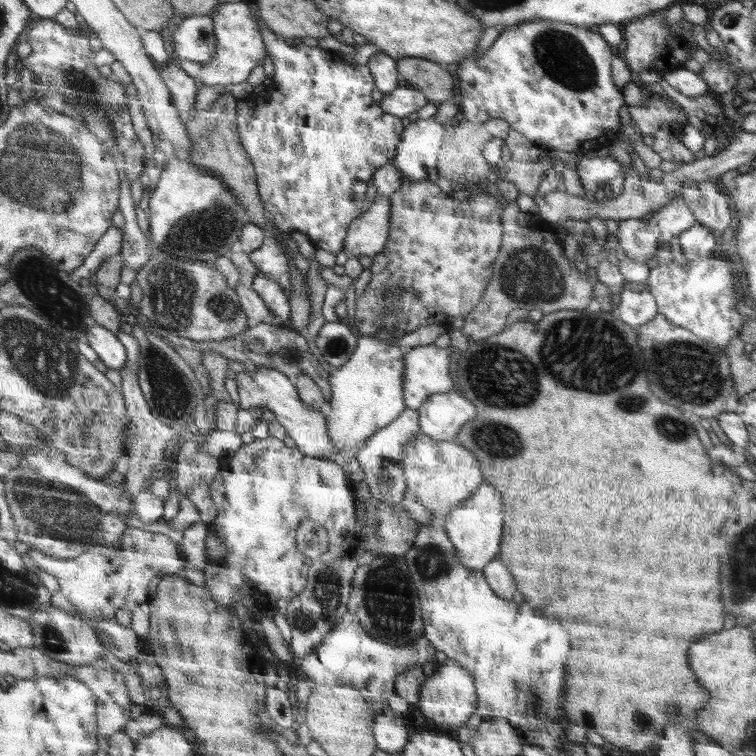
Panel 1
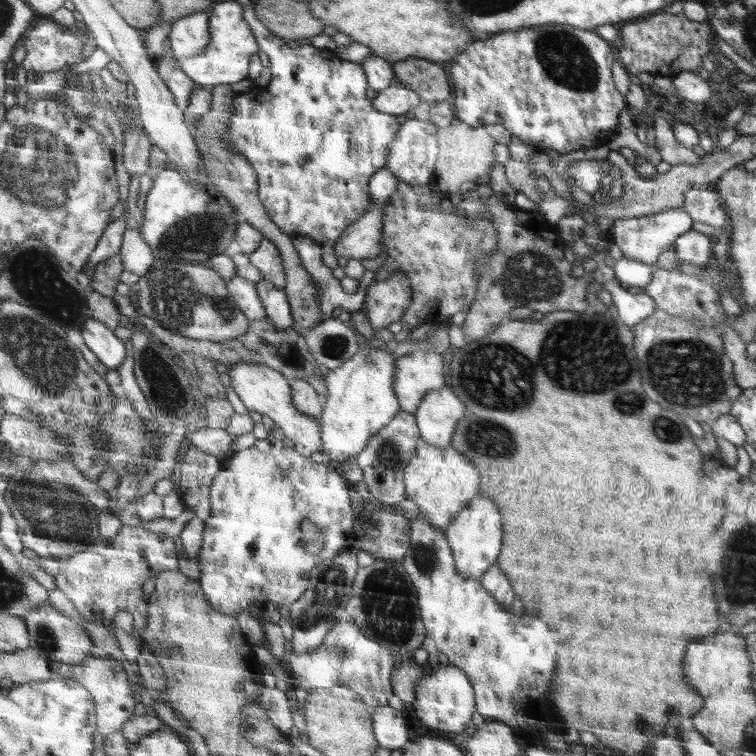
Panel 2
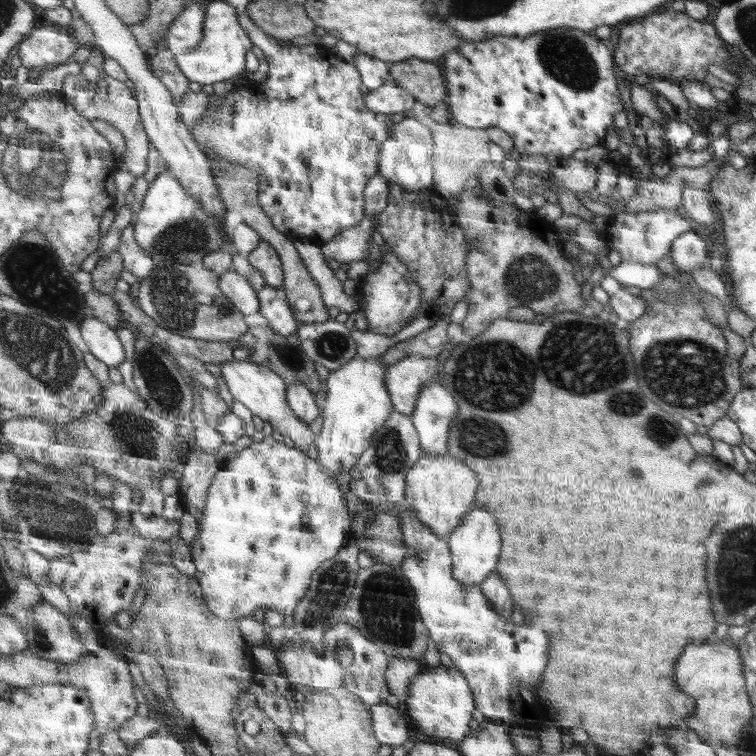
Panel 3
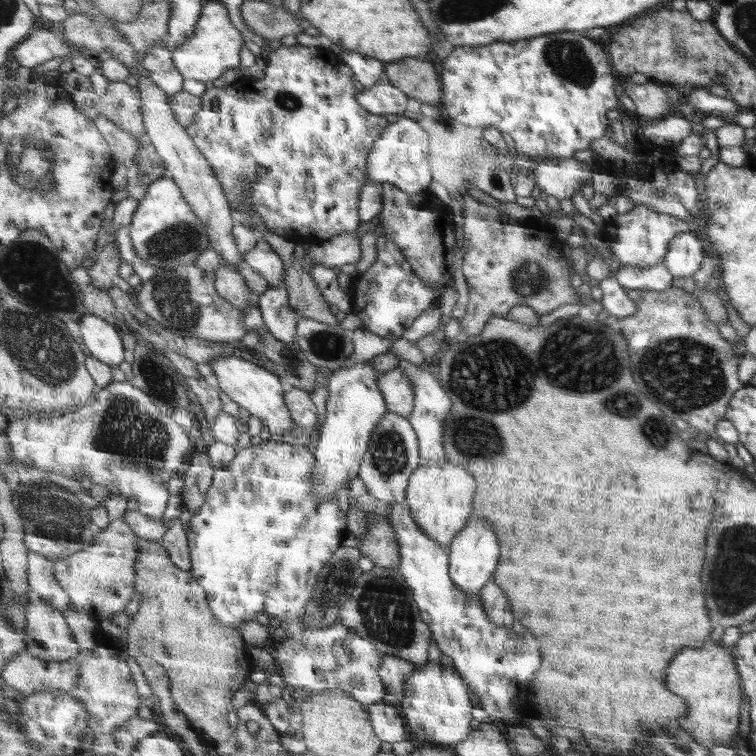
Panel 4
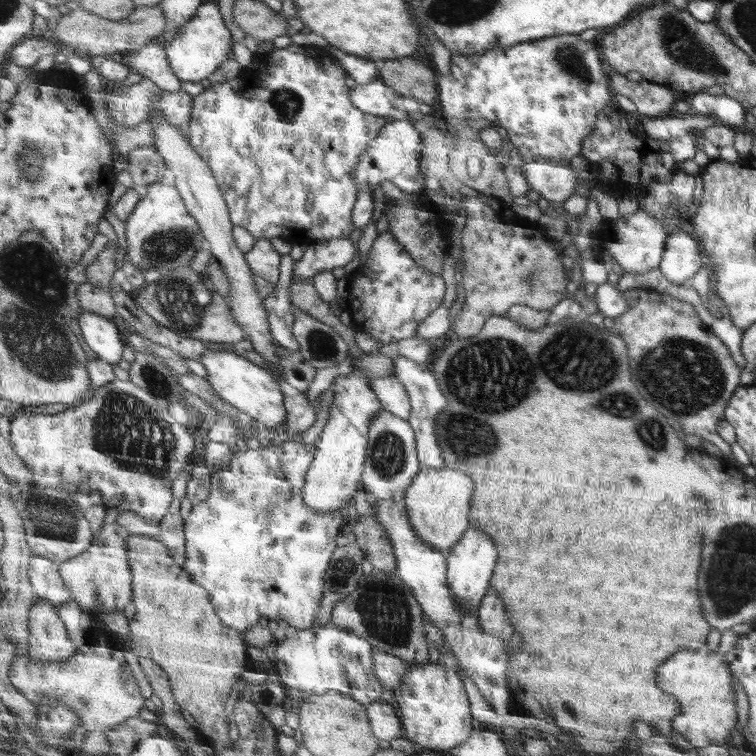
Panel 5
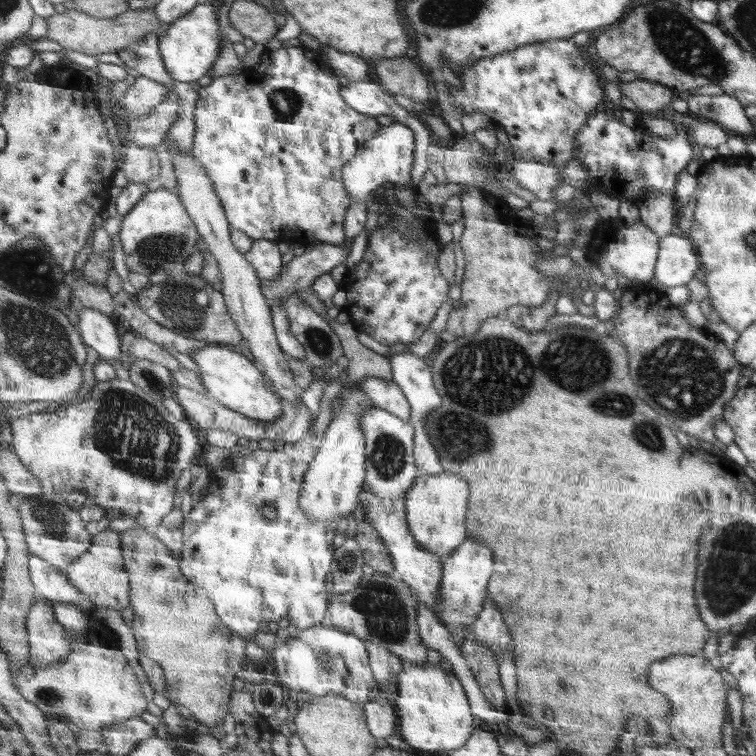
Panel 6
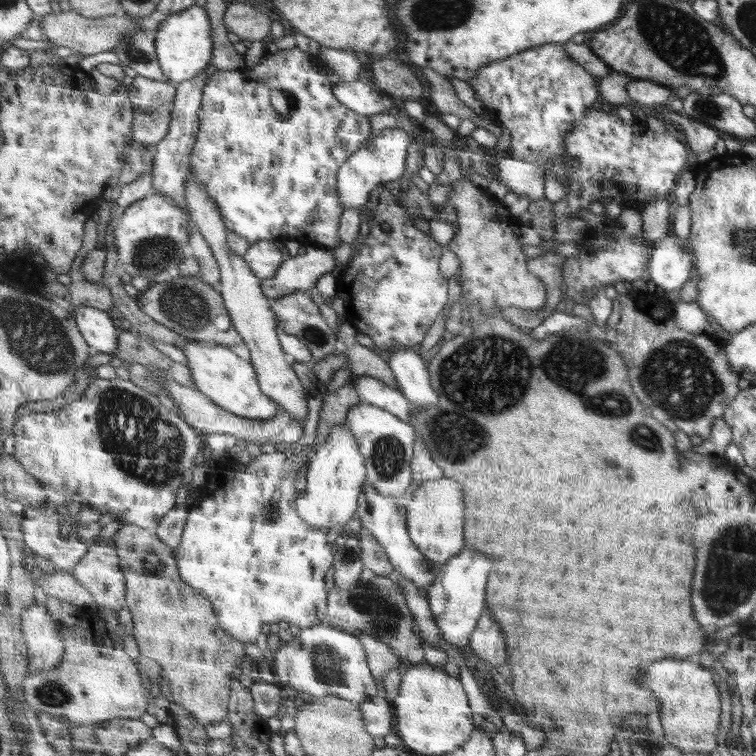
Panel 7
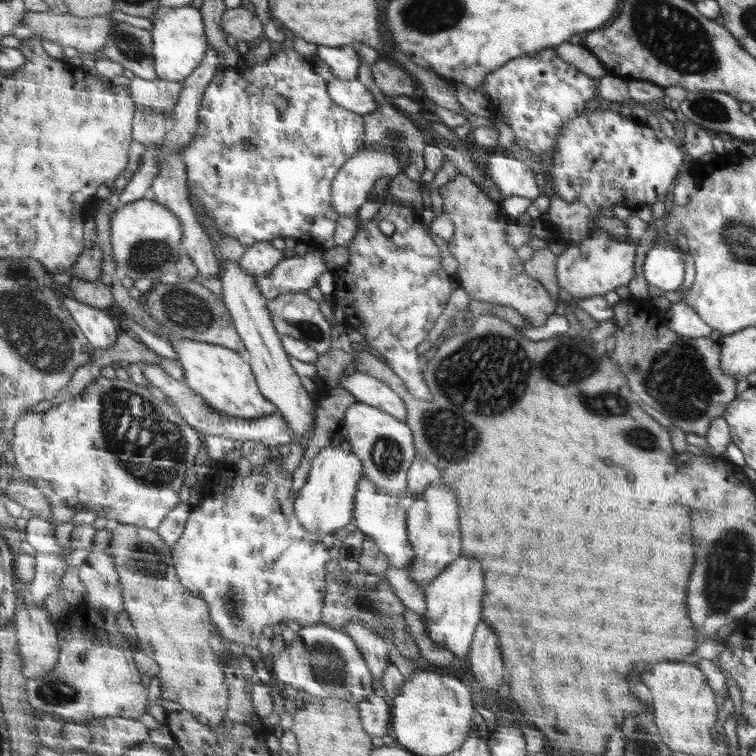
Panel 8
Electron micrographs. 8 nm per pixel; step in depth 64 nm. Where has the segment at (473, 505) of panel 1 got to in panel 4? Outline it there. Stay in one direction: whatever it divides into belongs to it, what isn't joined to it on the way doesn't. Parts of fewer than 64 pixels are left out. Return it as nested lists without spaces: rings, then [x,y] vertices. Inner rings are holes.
[[[469,517],[467,525],[453,538],[453,542],[448,546],[448,556],[450,562],[449,576],[458,589],[468,596],[480,596],[480,591],[494,574],[498,566],[498,540],[490,526],[482,518]]]

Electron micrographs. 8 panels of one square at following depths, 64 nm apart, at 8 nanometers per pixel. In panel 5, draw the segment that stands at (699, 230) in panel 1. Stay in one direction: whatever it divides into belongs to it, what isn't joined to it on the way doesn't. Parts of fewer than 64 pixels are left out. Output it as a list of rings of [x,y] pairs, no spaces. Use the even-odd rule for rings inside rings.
[[[690,230],[672,232],[665,238],[664,252],[659,264],[664,278],[674,286],[692,278],[702,266],[702,254],[698,241],[690,236]]]

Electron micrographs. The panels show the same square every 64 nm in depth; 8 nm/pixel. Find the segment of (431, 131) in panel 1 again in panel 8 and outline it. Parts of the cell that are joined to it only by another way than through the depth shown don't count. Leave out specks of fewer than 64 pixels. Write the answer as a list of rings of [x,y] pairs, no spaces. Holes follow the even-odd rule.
[[[390,131],[386,139],[374,143],[372,150],[360,150],[355,157],[350,158],[349,161],[341,166],[332,186],[332,203],[336,215],[342,217],[358,214],[360,206],[366,202],[368,192],[370,192],[370,188],[374,186],[374,182],[378,178],[392,178],[402,171],[398,152],[400,152],[400,146],[404,143],[404,134]]]

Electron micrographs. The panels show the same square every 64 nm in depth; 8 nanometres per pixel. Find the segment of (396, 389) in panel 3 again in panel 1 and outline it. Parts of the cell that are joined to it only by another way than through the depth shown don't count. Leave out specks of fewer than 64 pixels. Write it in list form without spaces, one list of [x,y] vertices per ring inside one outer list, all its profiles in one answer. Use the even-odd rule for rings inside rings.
[[[429,344],[408,349],[404,376],[406,408],[418,410],[434,393],[445,393],[454,386],[450,380],[450,349]]]

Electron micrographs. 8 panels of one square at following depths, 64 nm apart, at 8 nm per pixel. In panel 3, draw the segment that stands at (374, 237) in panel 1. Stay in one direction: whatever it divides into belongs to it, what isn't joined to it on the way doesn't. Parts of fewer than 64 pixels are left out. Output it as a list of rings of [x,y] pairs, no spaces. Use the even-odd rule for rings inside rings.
[[[377,216],[365,217],[353,228],[346,229],[338,237],[321,246],[325,260],[336,260],[339,263],[350,263],[368,256],[368,240],[372,232],[377,230]]]

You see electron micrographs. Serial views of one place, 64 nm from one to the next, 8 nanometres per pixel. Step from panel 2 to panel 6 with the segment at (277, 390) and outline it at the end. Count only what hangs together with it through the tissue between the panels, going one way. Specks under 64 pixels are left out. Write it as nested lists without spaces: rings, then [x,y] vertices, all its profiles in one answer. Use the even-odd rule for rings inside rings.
[[[213,343],[206,348],[191,352],[194,361],[201,368],[201,379],[210,396],[221,403],[245,414],[248,418],[263,423],[276,421],[284,412],[284,403],[268,386],[265,386],[264,374],[245,354],[225,344]]]

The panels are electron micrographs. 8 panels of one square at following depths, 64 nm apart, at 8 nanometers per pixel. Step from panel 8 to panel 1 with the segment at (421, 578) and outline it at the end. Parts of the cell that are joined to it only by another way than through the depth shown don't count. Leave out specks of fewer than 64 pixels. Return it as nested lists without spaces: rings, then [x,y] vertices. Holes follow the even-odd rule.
[[[419,431],[414,440],[406,444],[404,463],[405,482],[416,494],[417,501],[430,510],[435,523],[444,521],[455,508],[472,497],[482,484],[482,472],[478,472],[481,466],[478,456],[457,440],[434,440]]]

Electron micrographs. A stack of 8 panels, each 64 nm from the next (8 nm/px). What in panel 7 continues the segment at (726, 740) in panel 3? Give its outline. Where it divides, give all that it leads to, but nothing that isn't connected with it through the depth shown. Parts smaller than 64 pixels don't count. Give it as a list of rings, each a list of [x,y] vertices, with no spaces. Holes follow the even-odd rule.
[[[666,658],[662,662],[654,662],[650,672],[644,676],[644,684],[661,702],[659,723],[666,740],[681,749],[682,752],[708,752],[714,748],[714,734],[718,732],[720,722],[720,696],[714,686],[714,676],[708,669],[702,668],[694,661],[674,660]],[[704,730],[708,734],[704,744]]]

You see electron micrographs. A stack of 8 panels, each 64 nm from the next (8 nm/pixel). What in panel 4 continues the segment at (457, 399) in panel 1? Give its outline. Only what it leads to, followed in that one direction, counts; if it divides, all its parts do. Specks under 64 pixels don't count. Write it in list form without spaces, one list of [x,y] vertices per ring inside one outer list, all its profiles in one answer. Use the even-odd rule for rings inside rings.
[[[401,361],[397,365],[403,370],[403,373],[411,380],[413,394],[416,400],[413,402],[413,412],[409,414],[408,419],[417,433],[417,441],[420,443],[420,463],[440,462],[446,460],[446,448],[444,447],[444,438],[442,438],[442,420],[452,408],[450,398],[446,392],[440,388],[440,384],[434,380],[434,376],[428,369],[419,369],[413,363]]]

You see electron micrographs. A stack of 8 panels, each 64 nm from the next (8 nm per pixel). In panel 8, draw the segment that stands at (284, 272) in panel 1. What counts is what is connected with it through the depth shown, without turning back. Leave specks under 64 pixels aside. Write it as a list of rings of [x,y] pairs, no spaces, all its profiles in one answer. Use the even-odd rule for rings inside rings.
[[[260,241],[247,247],[240,263],[246,274],[257,278],[269,275],[284,258],[283,250],[276,249],[270,241]]]

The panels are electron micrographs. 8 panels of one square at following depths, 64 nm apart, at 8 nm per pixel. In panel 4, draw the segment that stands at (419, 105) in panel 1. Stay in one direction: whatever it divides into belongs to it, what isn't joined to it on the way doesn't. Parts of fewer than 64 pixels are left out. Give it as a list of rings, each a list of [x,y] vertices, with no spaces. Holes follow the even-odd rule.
[[[385,79],[372,88],[364,87],[357,100],[371,114],[396,118],[406,111],[409,97]]]

